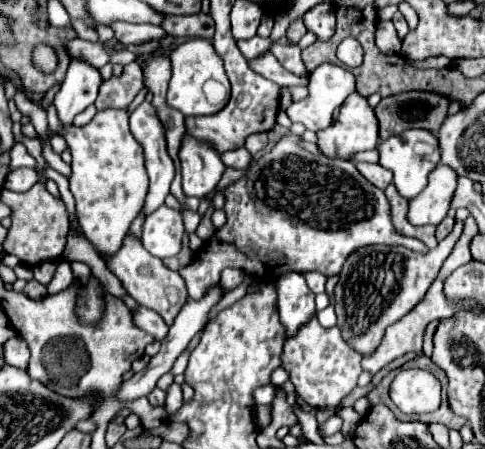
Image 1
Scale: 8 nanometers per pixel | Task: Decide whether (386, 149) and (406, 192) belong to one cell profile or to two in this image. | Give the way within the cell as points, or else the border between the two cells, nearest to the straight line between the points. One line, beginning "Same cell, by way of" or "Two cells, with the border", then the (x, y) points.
Same cell, by way of (401, 170)

